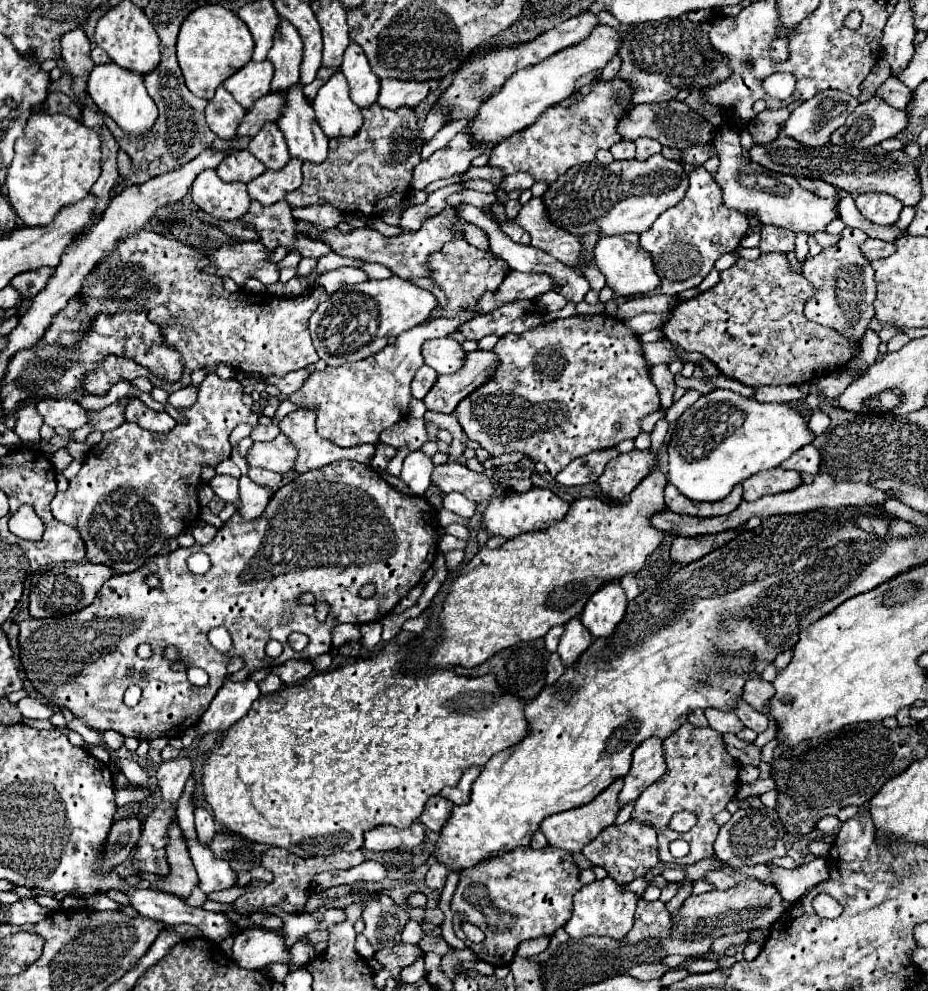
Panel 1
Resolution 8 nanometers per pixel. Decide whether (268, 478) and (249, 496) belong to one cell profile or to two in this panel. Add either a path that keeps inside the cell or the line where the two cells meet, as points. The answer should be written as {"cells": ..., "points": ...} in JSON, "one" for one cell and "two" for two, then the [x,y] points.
{"cells":"two","points":[[248,467],[248,475],[249,478],[253,480],[253,482],[257,482],[257,484],[262,484],[263,486],[271,488]]}

